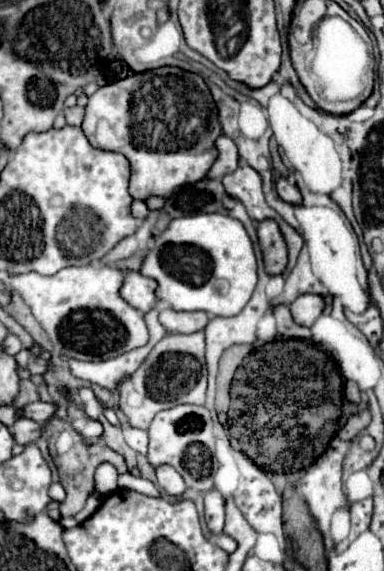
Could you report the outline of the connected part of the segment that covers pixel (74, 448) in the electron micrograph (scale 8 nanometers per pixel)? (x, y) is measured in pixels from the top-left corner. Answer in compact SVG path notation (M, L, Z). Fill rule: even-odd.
M51 417L45 425L45 435L47 435L47 443L49 443L49 455L57 467L57 473L59 473L59 483L63 485L67 497L65 501L61 501L59 509L61 509L61 515L63 517L73 517L77 515L87 497L95 491L95 481L93 481L93 473L97 469L99 463L103 461L109 461L111 465L115 465L115 469L119 469L121 473L127 473L127 463L123 459L123 455L115 453L113 449L109 449L105 443L99 443L99 445L83 445L83 439L79 437L79 433L71 427L69 421L63 421L59 417Z

